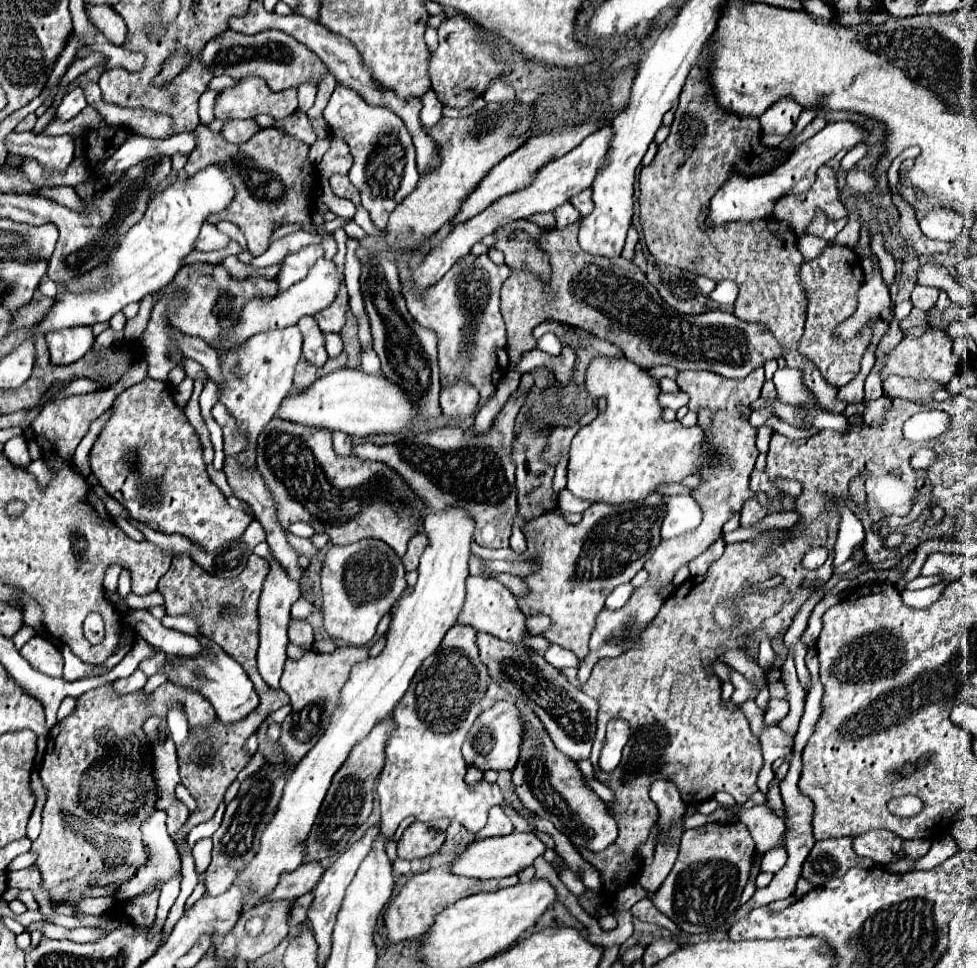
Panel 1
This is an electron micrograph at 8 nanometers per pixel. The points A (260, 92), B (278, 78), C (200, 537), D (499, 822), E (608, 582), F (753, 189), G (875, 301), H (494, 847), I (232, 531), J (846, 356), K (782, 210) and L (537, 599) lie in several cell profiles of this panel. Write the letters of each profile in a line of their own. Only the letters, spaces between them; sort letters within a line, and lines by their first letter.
A
B
C I
D
E L
F
G
H
J
K

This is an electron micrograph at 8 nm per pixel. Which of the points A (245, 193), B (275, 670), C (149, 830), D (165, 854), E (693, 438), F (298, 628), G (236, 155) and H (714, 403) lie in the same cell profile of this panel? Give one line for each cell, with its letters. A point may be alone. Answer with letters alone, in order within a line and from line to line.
A G
B
C D
E
F
H

